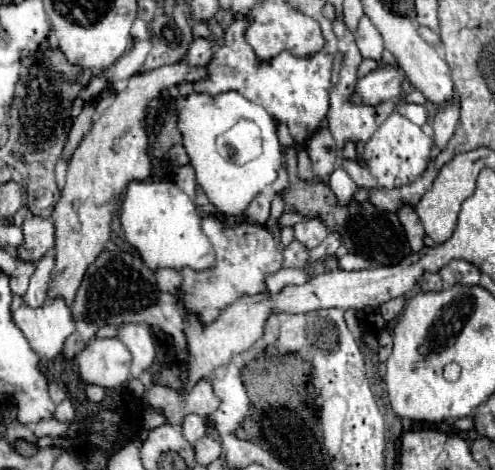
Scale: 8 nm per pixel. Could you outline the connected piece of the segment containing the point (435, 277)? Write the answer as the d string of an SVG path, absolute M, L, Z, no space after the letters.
M423 274L419 278L419 286L423 292L441 292L445 286L443 286L443 280L439 274Z

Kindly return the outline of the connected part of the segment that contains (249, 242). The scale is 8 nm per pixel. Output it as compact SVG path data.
M205 216L201 218L203 234L211 240L217 264L215 268L207 268L203 272L195 272L191 268L183 268L183 284L179 288L179 302L189 314L197 314L201 322L213 322L219 312L227 306L231 306L241 296L253 296L259 292L265 292L265 276L271 272L277 272L281 268L283 256L277 248L275 238L271 236L271 230L265 226L239 222L229 226L225 218L221 216Z

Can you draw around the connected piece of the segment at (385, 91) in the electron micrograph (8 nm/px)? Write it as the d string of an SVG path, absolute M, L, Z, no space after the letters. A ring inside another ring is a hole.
M395 66L377 68L367 76L359 78L351 100L355 100L355 104L367 104L367 106L377 106L381 102L393 100L401 92L401 80L403 72L399 68Z

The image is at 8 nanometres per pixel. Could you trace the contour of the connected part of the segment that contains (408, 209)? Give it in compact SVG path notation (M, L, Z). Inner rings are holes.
M403 204L403 208L399 208L397 212L403 228L405 228L405 234L407 234L407 240L411 244L411 248L423 248L423 236L425 236L425 230L423 230L423 224L415 212L415 206L411 204Z

